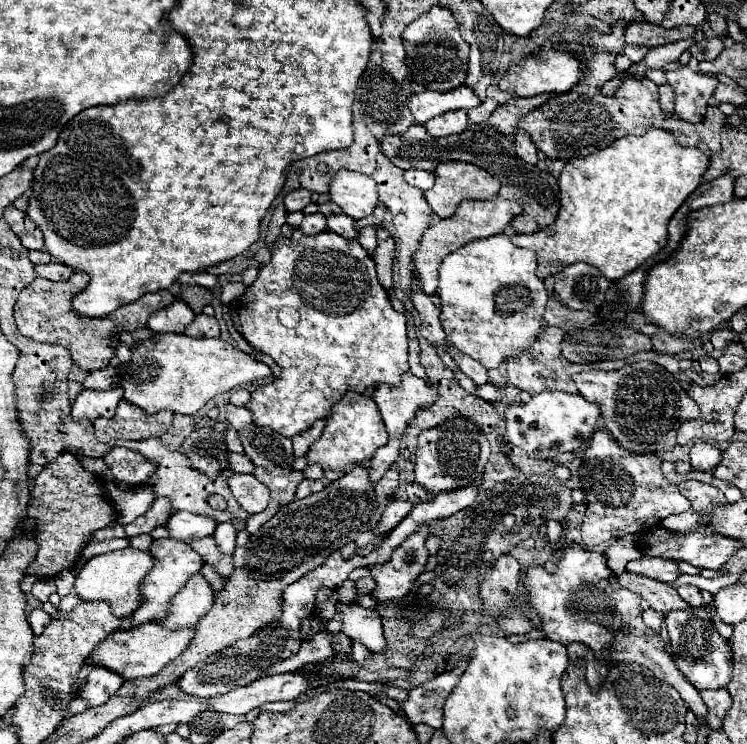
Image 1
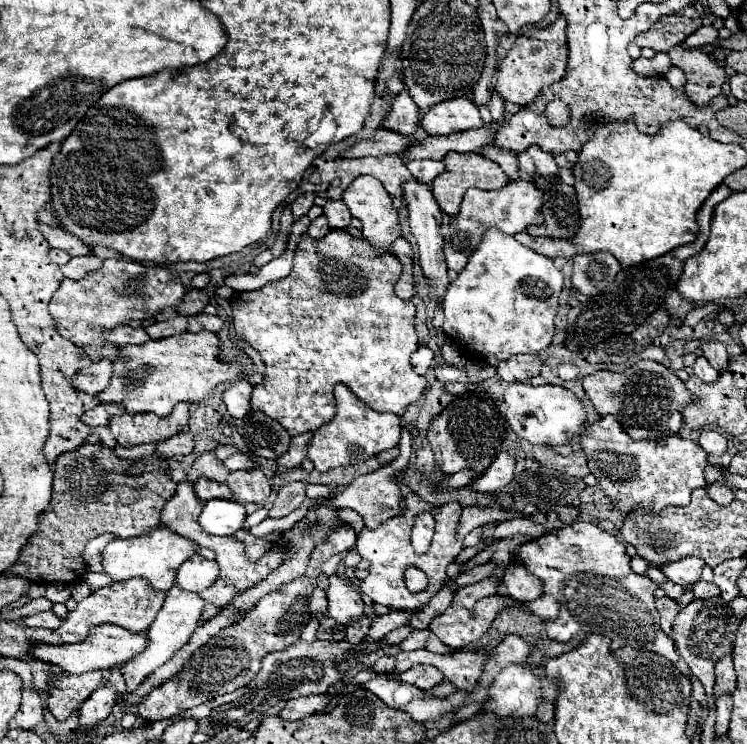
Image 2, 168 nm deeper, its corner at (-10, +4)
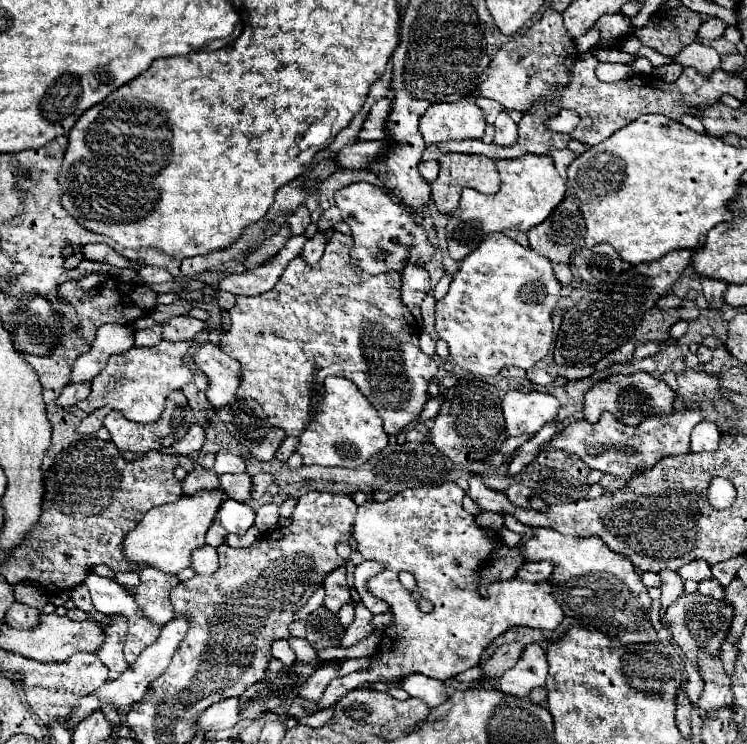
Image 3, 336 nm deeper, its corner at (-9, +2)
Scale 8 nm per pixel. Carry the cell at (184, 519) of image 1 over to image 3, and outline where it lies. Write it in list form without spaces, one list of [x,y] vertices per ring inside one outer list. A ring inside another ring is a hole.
[[[227,499],[217,511],[217,519],[227,529],[227,533],[243,535],[255,523],[255,509],[247,503]]]

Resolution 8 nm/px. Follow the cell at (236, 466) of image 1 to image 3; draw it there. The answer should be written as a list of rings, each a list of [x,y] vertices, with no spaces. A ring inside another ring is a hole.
[[[217,451],[217,459],[215,459],[215,473],[223,475],[223,473],[243,473],[245,471],[245,463],[241,457],[229,453],[229,451]]]

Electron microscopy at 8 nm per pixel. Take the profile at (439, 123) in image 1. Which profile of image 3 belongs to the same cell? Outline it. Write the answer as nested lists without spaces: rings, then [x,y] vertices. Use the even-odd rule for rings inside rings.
[[[469,101],[435,103],[423,113],[419,131],[427,145],[449,139],[481,139],[485,133],[485,115]]]

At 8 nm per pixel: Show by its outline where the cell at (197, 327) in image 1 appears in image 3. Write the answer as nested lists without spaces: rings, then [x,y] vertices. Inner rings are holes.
[[[171,317],[163,323],[163,339],[165,341],[191,341],[207,329],[205,321],[191,317]]]

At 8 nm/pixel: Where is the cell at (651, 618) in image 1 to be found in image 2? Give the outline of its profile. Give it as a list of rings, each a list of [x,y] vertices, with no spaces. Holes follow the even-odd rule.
[[[662,597],[656,601],[656,609],[660,613],[660,625],[662,625],[664,633],[672,633],[674,617],[678,615],[678,603],[670,597]]]

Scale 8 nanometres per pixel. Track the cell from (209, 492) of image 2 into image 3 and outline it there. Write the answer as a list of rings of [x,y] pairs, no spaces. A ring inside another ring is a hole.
[[[195,465],[191,469],[191,473],[187,473],[187,477],[181,481],[183,493],[197,493],[197,491],[211,491],[219,485],[219,477],[213,469],[203,469],[199,465]]]

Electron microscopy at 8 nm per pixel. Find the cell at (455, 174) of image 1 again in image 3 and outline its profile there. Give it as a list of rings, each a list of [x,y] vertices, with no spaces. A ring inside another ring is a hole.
[[[447,153],[439,161],[439,177],[431,183],[431,197],[439,213],[451,213],[459,207],[461,189],[471,187],[481,193],[497,193],[499,191],[499,173],[495,169],[495,161],[485,155],[463,155],[463,153]]]

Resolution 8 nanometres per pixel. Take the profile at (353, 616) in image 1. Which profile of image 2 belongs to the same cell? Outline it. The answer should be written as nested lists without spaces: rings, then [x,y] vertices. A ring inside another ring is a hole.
[[[336,575],[330,577],[328,615],[342,625],[350,625],[364,615],[364,603],[362,603],[360,591],[356,587],[344,583]]]

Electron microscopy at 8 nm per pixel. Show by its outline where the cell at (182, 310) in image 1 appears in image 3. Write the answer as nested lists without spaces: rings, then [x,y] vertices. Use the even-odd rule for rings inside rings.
[[[153,325],[151,329],[137,329],[135,331],[135,345],[137,347],[155,347],[161,343],[161,325]]]

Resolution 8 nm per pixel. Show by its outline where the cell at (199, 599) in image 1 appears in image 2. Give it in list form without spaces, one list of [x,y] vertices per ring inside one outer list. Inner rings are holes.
[[[172,587],[172,589],[166,591],[164,605],[162,605],[162,609],[158,611],[154,623],[148,629],[148,637],[150,637],[148,647],[138,657],[134,657],[134,661],[130,661],[128,665],[122,667],[122,675],[126,679],[128,691],[134,691],[154,669],[164,665],[178,649],[182,649],[182,645],[186,645],[186,641],[190,639],[190,635],[194,633],[194,629],[202,621],[202,609],[204,609],[204,601],[198,593],[182,591],[178,587]]]

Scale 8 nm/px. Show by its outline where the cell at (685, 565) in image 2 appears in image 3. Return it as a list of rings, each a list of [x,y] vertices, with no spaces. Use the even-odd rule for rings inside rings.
[[[697,559],[697,561],[693,561],[693,563],[687,563],[685,567],[679,569],[679,575],[681,575],[683,581],[693,579],[693,581],[697,581],[697,583],[713,577],[713,575],[711,575],[711,565],[705,563],[705,559]]]

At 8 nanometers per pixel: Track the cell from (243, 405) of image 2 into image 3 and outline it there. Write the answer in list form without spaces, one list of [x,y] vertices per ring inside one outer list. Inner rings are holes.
[[[207,341],[203,343],[195,355],[193,361],[197,367],[205,373],[209,385],[205,389],[207,401],[213,407],[223,407],[235,399],[235,391],[241,383],[241,367],[235,359],[227,357],[215,343]]]

